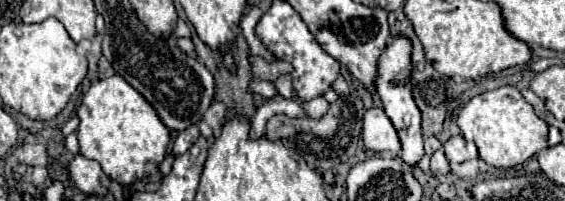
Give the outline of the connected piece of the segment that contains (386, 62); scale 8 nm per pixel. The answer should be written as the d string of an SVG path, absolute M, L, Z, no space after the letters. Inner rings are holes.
M393 37L387 43L385 53L381 55L381 61L379 61L377 93L383 101L383 109L385 109L387 117L391 119L393 127L399 133L403 163L407 163L409 167L415 167L423 157L423 137L421 137L421 113L419 113L419 109L411 97L411 85L409 85L409 73L411 73L409 53L411 53L411 45L405 37Z

